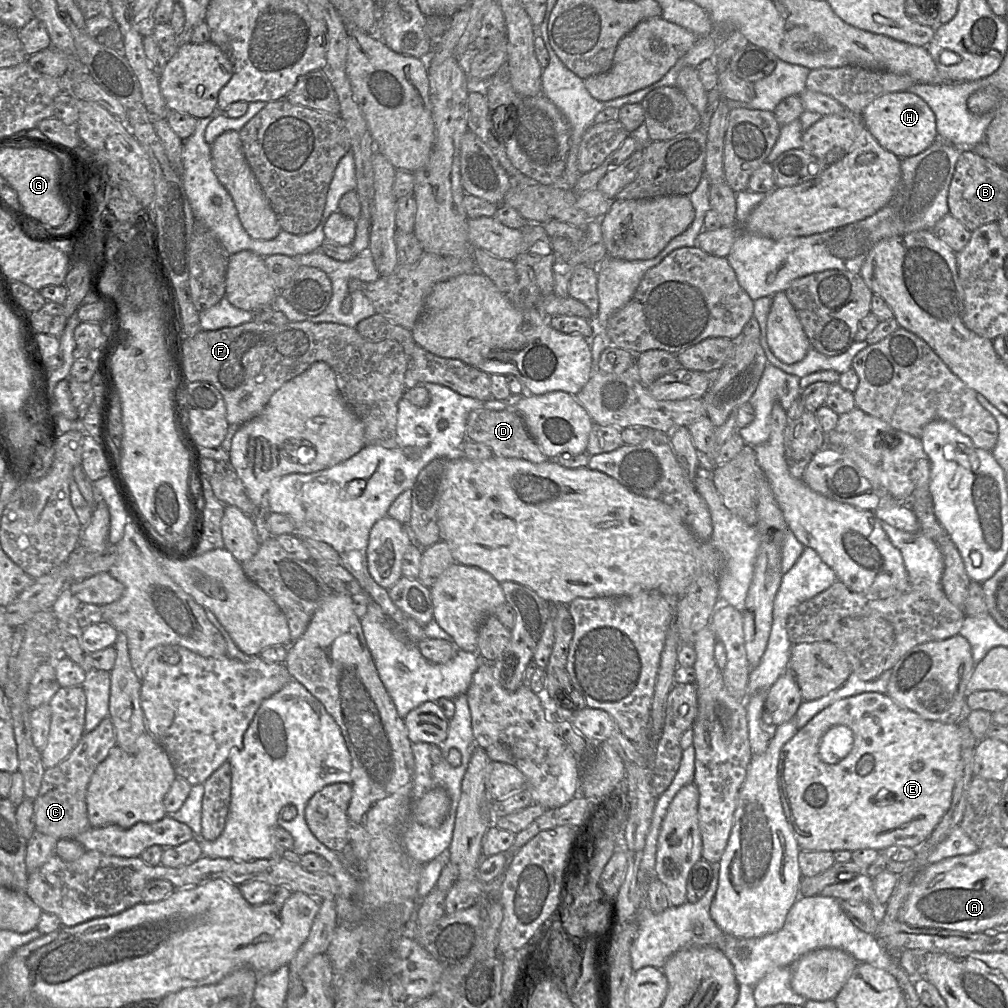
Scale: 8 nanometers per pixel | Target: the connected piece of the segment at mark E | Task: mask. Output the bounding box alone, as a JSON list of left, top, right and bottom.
[777,692,961,852]

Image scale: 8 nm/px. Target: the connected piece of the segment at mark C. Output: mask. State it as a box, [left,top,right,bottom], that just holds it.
[34,716,115,839]

